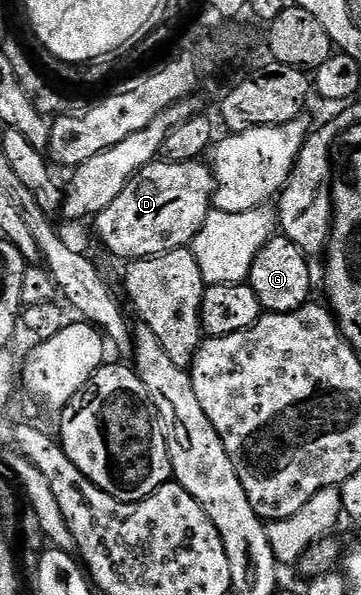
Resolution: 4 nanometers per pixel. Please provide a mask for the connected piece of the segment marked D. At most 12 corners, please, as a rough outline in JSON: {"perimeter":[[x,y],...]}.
{"perimeter":[[155,160],[92,222],[118,258],[189,247],[212,213],[205,161]]}

